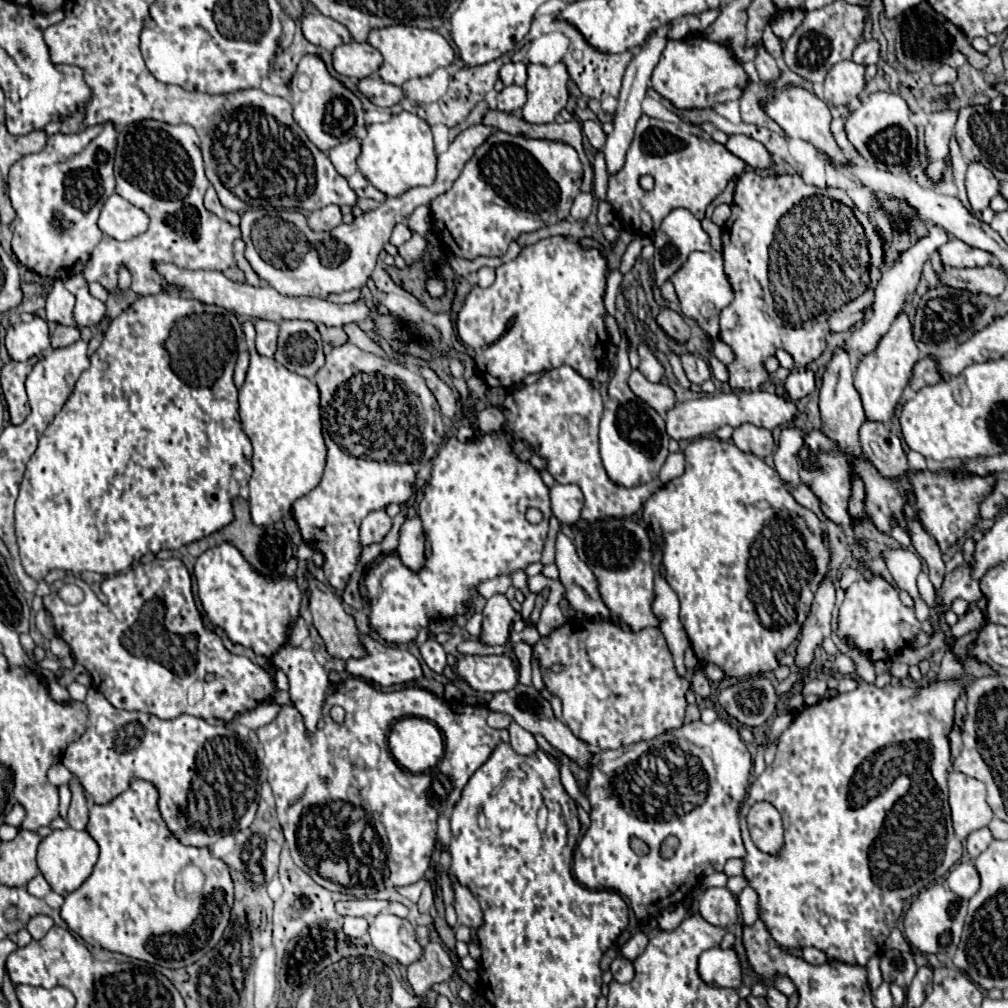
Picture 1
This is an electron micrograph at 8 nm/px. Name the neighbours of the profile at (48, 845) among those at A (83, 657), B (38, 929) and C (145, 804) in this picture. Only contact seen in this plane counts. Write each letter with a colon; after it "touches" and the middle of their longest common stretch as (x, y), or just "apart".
A: apart
B: apart
C: touches (95, 862)

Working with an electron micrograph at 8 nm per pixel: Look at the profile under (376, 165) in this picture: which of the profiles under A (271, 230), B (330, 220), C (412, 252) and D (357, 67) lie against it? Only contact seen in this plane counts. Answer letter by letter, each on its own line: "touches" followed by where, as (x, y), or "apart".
A: touches (419, 186)
B: apart
C: apart
D: apart

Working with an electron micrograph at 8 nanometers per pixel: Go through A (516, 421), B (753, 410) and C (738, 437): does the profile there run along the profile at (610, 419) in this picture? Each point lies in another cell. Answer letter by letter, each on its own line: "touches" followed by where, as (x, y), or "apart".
A: touches (602, 461)
B: touches (665, 429)
C: apart

